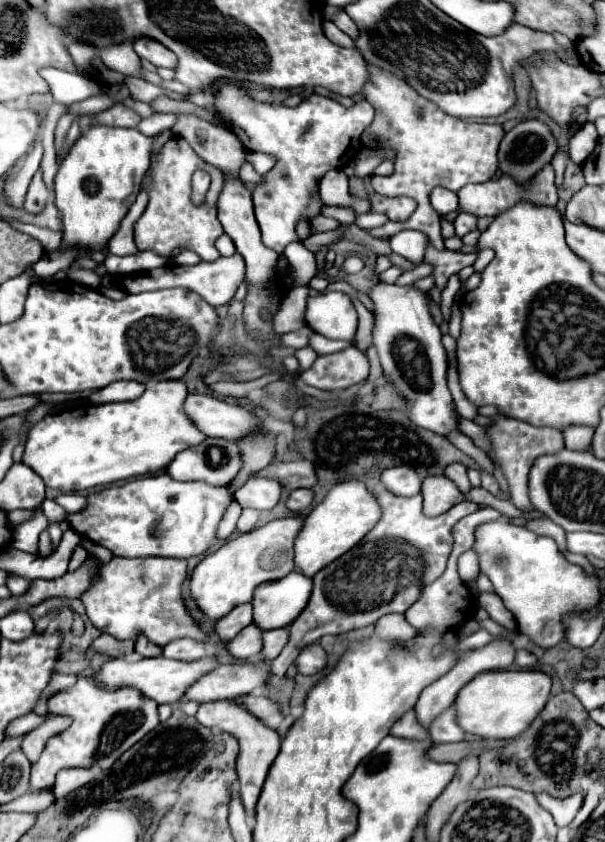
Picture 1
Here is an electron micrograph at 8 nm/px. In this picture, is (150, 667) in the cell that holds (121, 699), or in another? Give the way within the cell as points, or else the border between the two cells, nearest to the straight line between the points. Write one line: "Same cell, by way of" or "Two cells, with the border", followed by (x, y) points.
Two cells, with the border (90, 675), (104, 690), (136, 689), (143, 697), (149, 698), (159, 705)

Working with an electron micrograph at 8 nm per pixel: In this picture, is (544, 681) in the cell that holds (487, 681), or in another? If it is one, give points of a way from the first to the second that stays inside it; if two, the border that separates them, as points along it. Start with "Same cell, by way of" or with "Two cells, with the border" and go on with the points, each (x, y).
Same cell, by way of (516, 688)

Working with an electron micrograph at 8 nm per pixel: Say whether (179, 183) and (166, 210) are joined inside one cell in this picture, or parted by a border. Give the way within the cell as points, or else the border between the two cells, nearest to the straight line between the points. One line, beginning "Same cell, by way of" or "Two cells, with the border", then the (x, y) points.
Same cell, by way of (170, 211)

